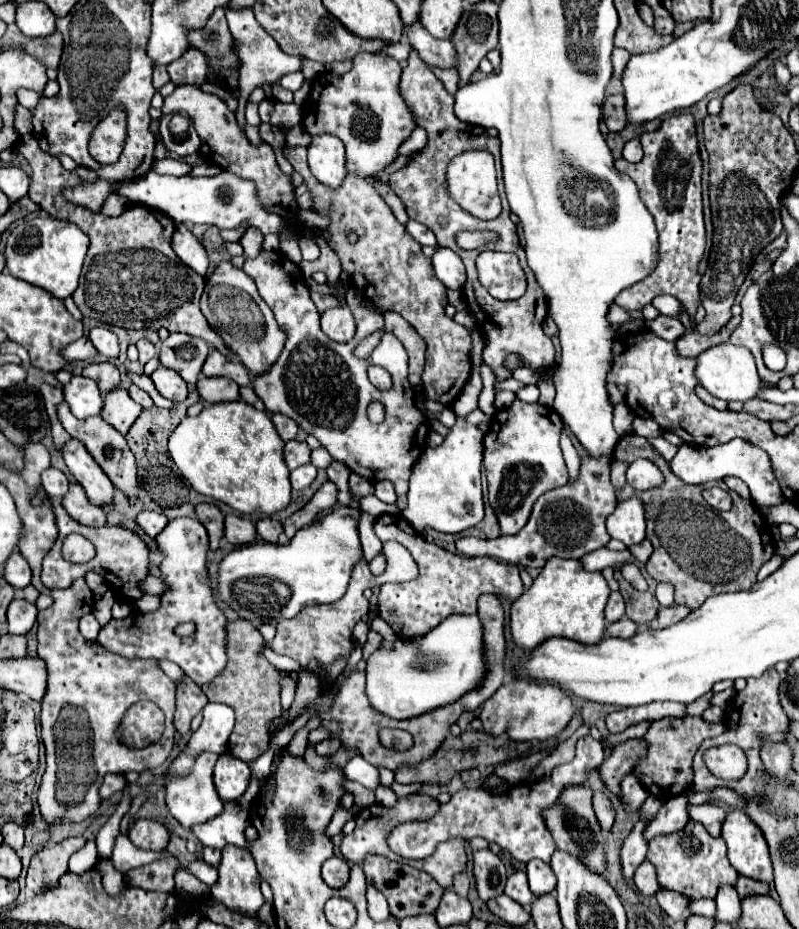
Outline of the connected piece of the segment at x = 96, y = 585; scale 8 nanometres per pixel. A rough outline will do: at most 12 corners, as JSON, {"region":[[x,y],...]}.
{"region":[[97,572],[85,574],[89,588],[95,595],[109,589],[106,580]]}

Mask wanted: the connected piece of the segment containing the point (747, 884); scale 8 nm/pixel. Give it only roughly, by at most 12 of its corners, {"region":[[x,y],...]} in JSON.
{"region":[[739,876],[735,886],[741,898],[769,894],[767,882]]}

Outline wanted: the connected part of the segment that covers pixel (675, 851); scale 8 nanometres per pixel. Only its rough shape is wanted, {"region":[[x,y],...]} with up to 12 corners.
{"region":[[691,820],[655,836],[647,860],[691,900],[735,884],[723,838]]}

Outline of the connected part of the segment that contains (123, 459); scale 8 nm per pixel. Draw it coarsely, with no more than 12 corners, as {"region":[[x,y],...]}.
{"region":[[59,404],[63,428],[83,442],[115,488],[137,498],[135,454],[101,416],[77,420]]}

